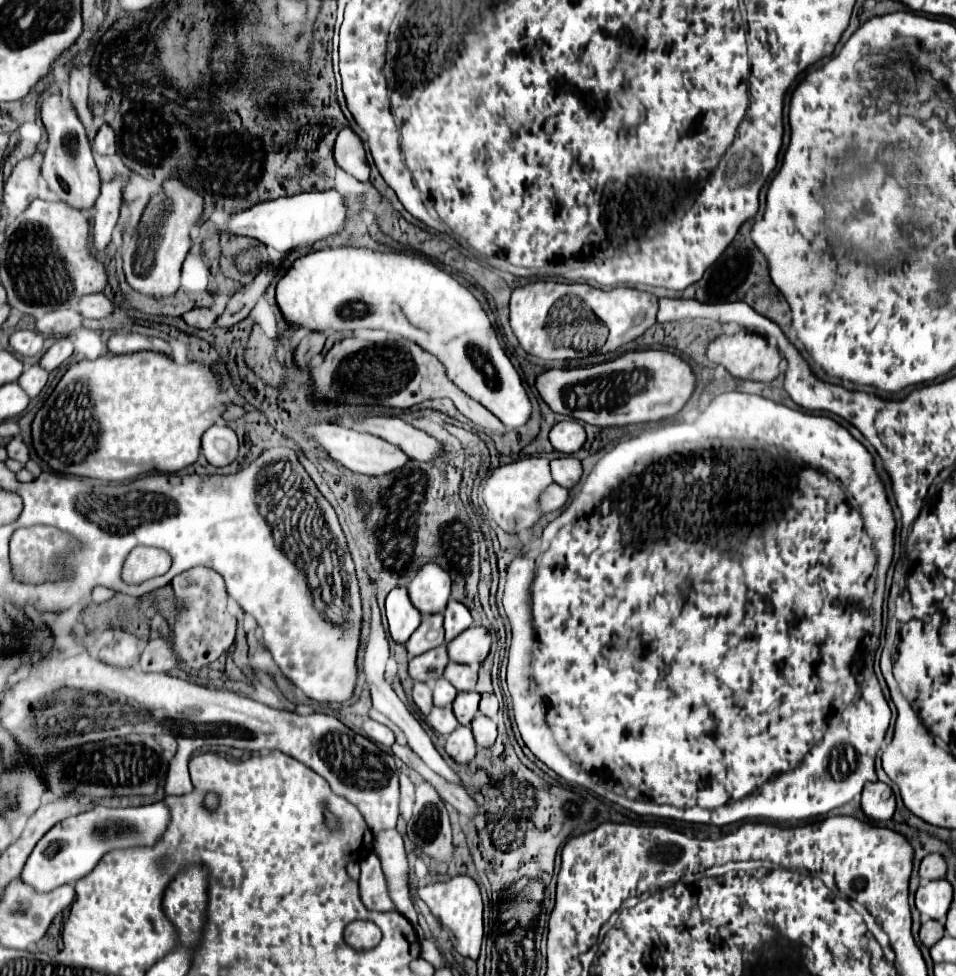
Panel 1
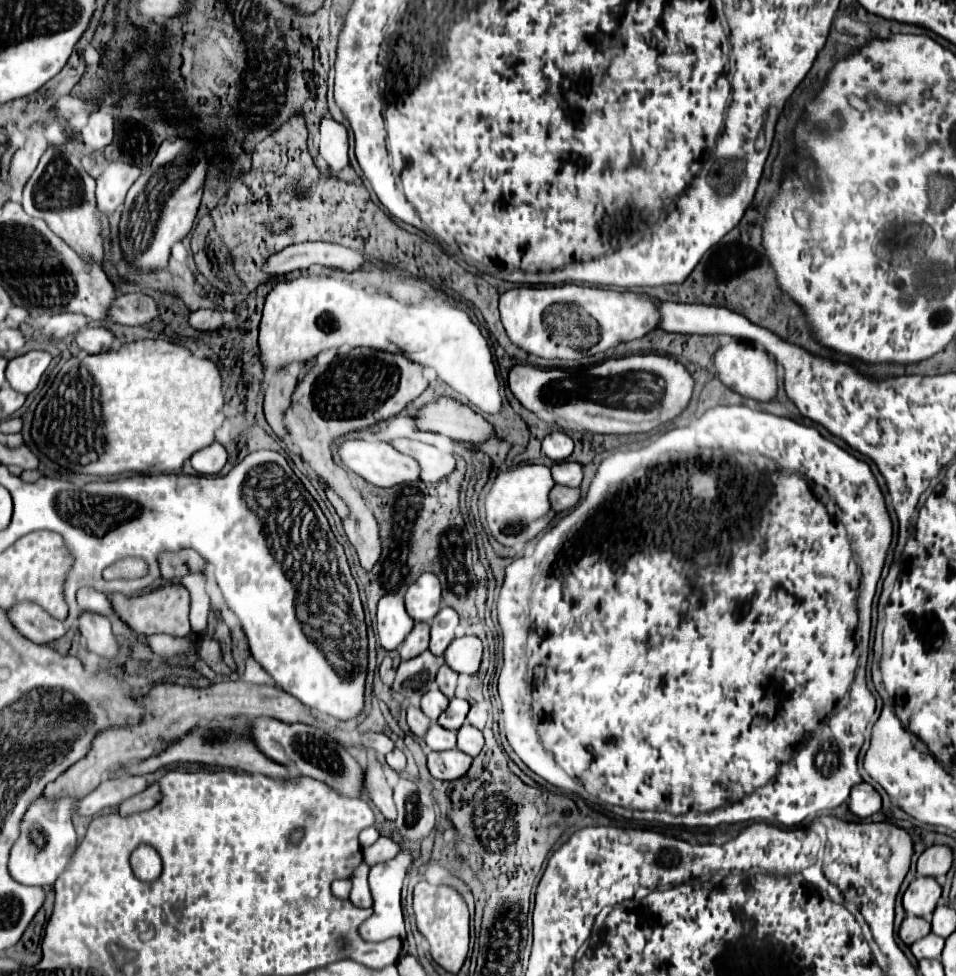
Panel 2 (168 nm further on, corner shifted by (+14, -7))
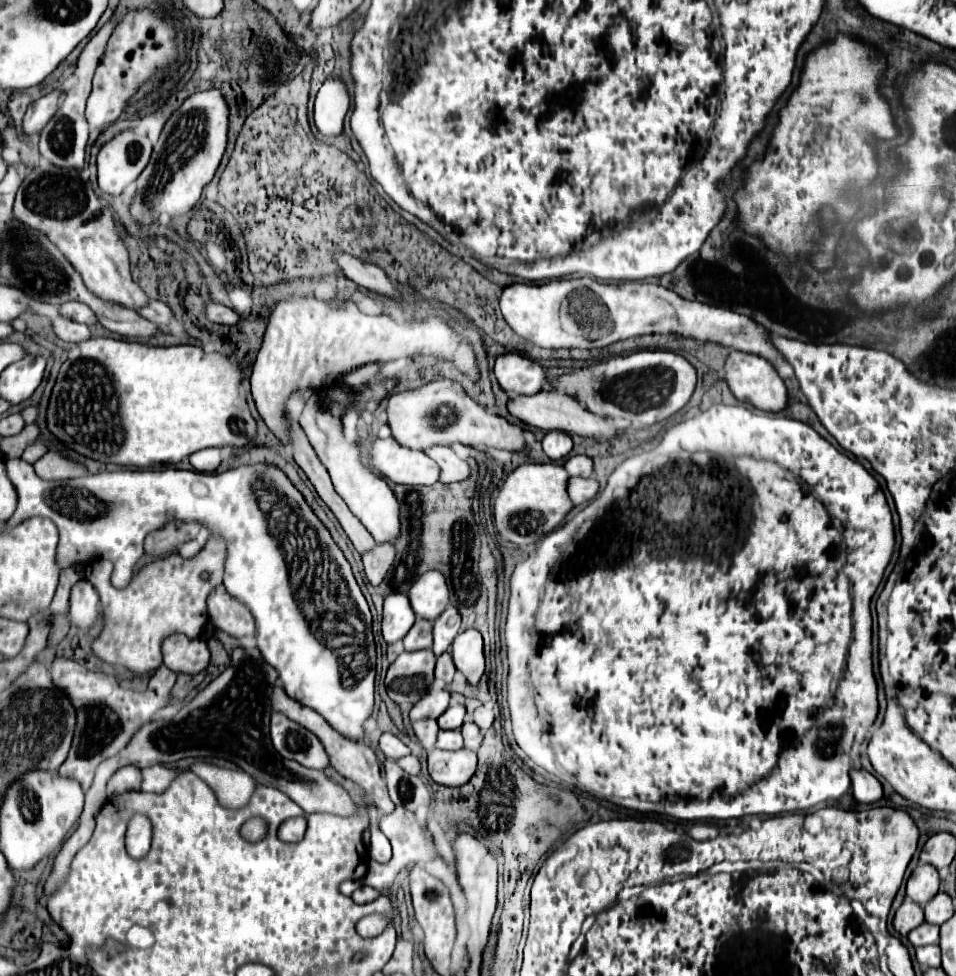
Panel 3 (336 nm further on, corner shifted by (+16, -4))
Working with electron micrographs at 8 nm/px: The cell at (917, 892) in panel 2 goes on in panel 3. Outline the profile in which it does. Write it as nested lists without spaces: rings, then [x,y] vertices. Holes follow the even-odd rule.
[[[918,865],[908,879],[906,895],[918,905],[926,905],[938,893],[938,871],[932,865]]]

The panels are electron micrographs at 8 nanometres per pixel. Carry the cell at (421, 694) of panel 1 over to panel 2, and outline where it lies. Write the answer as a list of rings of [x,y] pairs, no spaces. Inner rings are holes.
[[[408,706],[408,726],[418,738],[422,738],[430,726],[430,718],[426,718],[426,714],[422,714],[420,706]]]

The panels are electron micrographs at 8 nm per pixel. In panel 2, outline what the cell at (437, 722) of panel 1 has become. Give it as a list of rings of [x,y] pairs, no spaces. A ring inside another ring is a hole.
[[[432,722],[424,736],[424,742],[430,750],[450,750],[450,748],[456,748],[456,732],[446,730],[436,722]]]

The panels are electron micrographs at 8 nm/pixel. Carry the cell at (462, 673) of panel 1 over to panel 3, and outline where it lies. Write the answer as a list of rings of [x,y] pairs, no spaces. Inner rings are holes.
[[[448,649],[448,651],[446,651],[444,655],[440,655],[438,661],[436,661],[436,677],[442,679],[442,681],[446,681],[446,683],[450,683],[452,677],[454,677],[454,673],[456,673],[456,667],[454,661],[452,661],[452,653],[450,653],[450,649]]]

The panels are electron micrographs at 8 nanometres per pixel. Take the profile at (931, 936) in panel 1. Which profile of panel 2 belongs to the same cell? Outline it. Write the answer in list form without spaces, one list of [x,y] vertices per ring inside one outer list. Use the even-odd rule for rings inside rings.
[[[906,916],[900,928],[900,938],[906,946],[912,946],[912,942],[924,938],[930,934],[930,922],[916,916]]]

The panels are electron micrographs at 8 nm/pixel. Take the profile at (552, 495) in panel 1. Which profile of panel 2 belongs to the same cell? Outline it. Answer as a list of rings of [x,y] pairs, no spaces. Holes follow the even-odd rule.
[[[554,486],[552,492],[550,492],[550,506],[552,506],[556,512],[562,512],[562,510],[568,510],[568,508],[576,506],[578,498],[580,498],[580,490],[578,490],[578,488]]]

